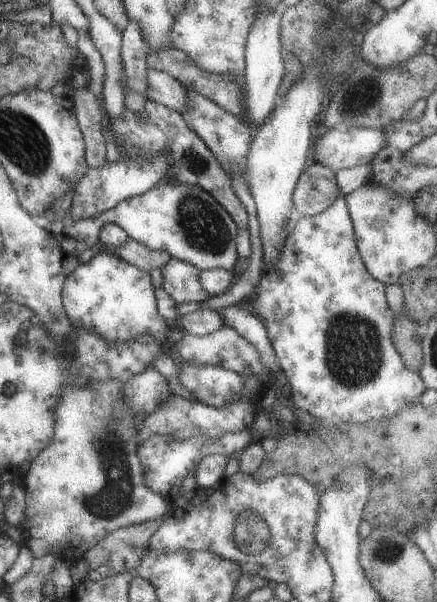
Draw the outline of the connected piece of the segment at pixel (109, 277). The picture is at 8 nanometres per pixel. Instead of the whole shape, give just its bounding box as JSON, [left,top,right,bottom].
[60,252,272,390]

